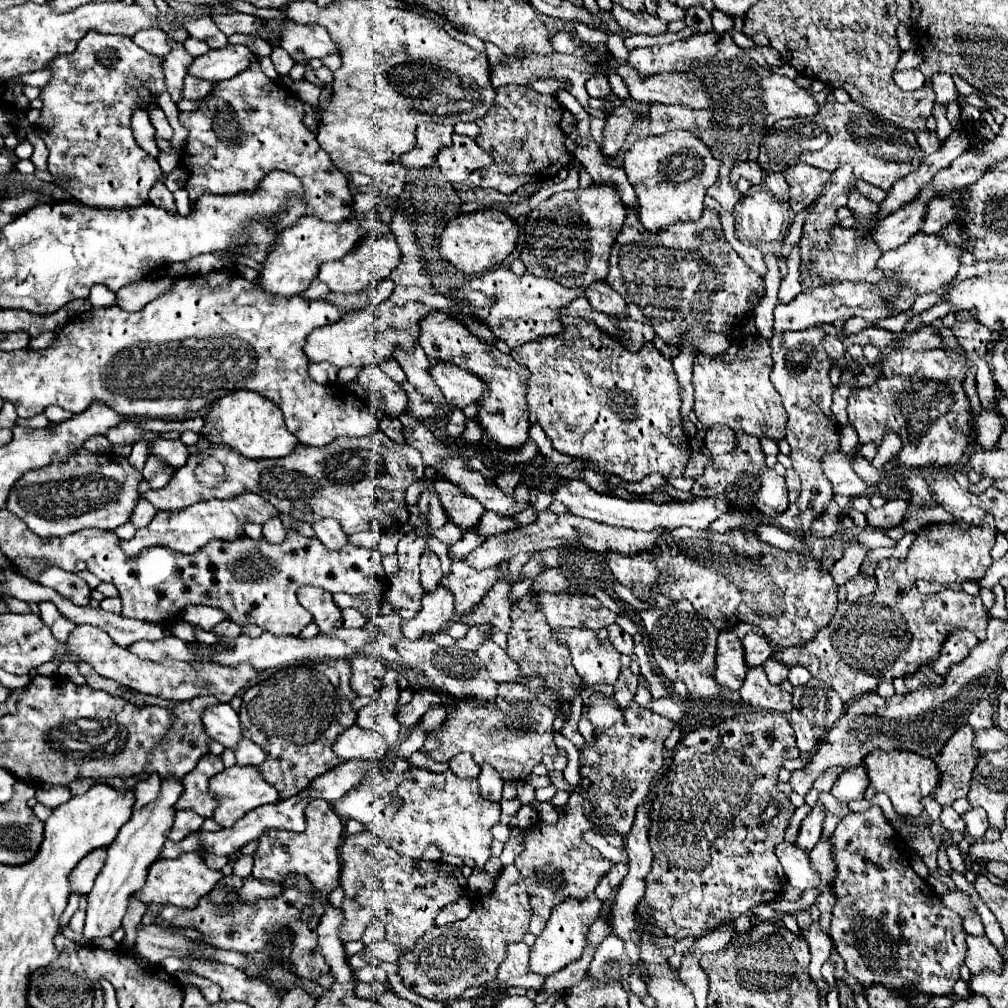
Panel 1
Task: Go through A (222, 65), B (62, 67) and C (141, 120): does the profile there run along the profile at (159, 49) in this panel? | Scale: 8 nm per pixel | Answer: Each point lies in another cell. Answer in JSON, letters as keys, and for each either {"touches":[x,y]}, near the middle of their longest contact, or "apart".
{"A":"apart","B":{"touches":[144,49]},"C":"apart"}

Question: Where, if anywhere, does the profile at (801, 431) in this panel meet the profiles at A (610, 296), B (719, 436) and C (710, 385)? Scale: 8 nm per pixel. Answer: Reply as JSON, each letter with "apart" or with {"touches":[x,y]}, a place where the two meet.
{"A":"apart","B":"apart","C":{"touches":[772,382]}}

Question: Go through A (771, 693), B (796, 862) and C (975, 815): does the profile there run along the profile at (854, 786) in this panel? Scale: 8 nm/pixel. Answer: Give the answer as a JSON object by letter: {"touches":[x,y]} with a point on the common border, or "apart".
{"A":"apart","B":"apart","C":"apart"}

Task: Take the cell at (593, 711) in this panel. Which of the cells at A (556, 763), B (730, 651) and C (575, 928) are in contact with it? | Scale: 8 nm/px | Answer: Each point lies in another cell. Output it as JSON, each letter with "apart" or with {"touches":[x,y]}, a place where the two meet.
{"A":"apart","B":"apart","C":"apart"}

